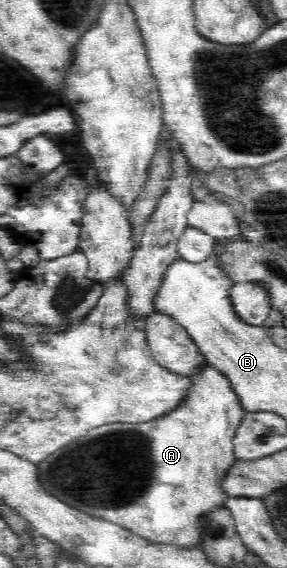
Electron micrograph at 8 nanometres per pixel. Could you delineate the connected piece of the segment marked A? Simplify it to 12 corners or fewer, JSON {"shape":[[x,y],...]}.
{"shape":[[239,400],[183,408],[39,464],[66,504],[180,552],[227,510]]}

